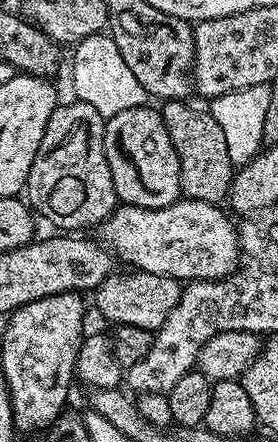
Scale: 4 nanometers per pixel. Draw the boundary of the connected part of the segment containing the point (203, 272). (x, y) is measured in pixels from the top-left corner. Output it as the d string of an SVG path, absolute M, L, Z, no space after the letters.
M180 198L175 204L163 208L141 208L131 204L119 203L112 215L101 224L100 240L105 247L123 265L139 272L148 274L164 274L179 282L195 280L225 280L233 276L240 268L240 253L238 250L238 228L222 213L223 209L216 204Z

